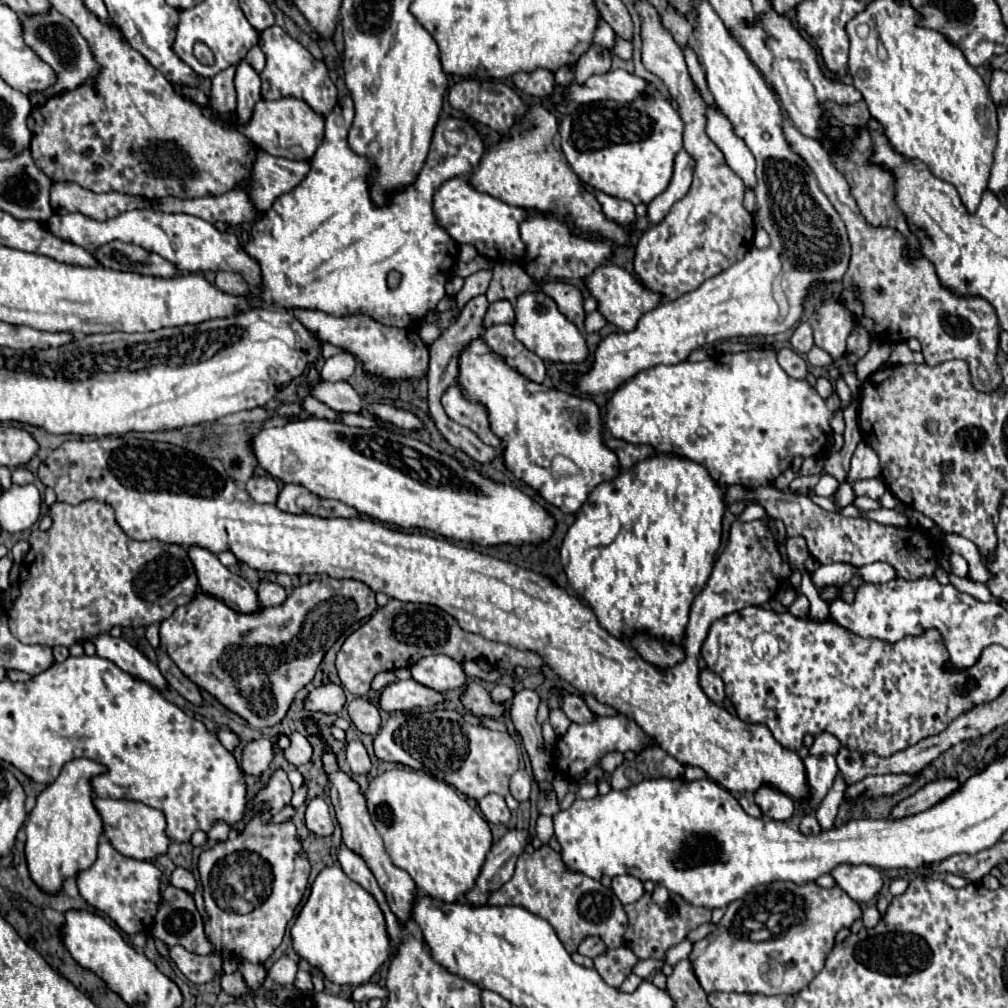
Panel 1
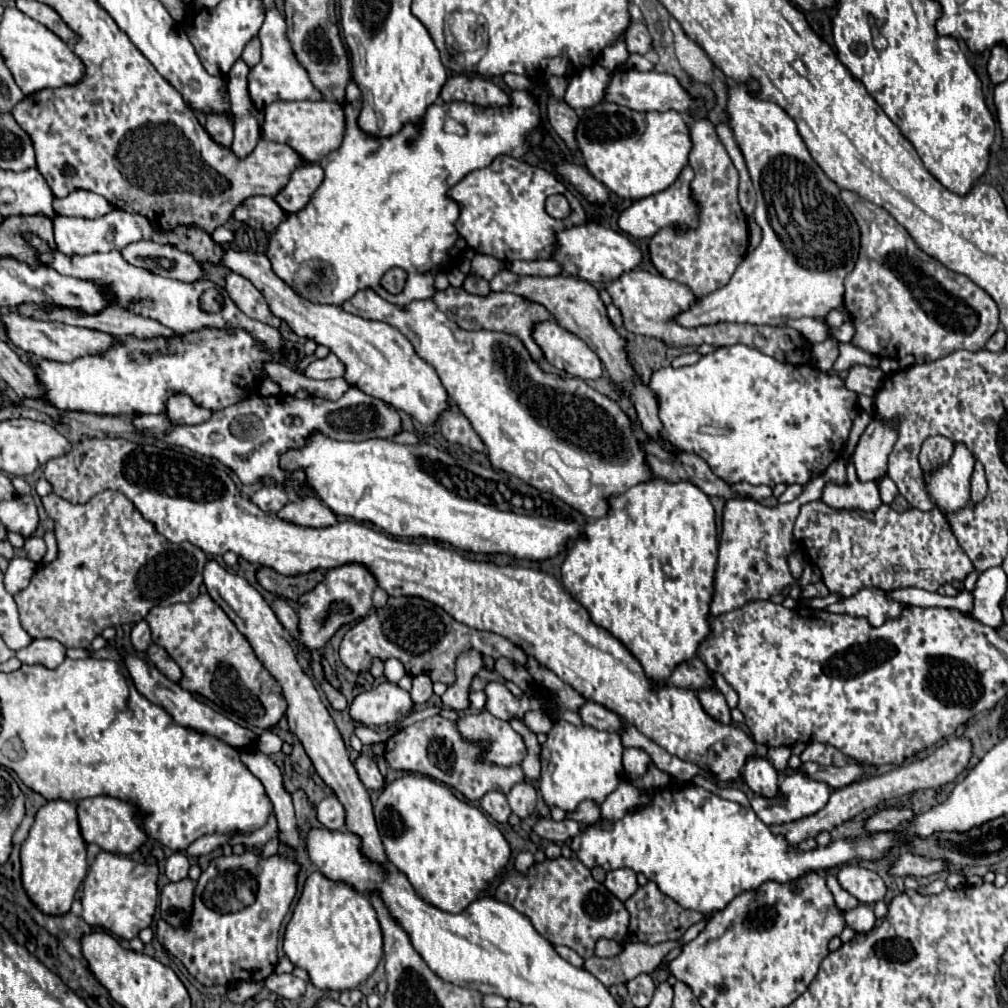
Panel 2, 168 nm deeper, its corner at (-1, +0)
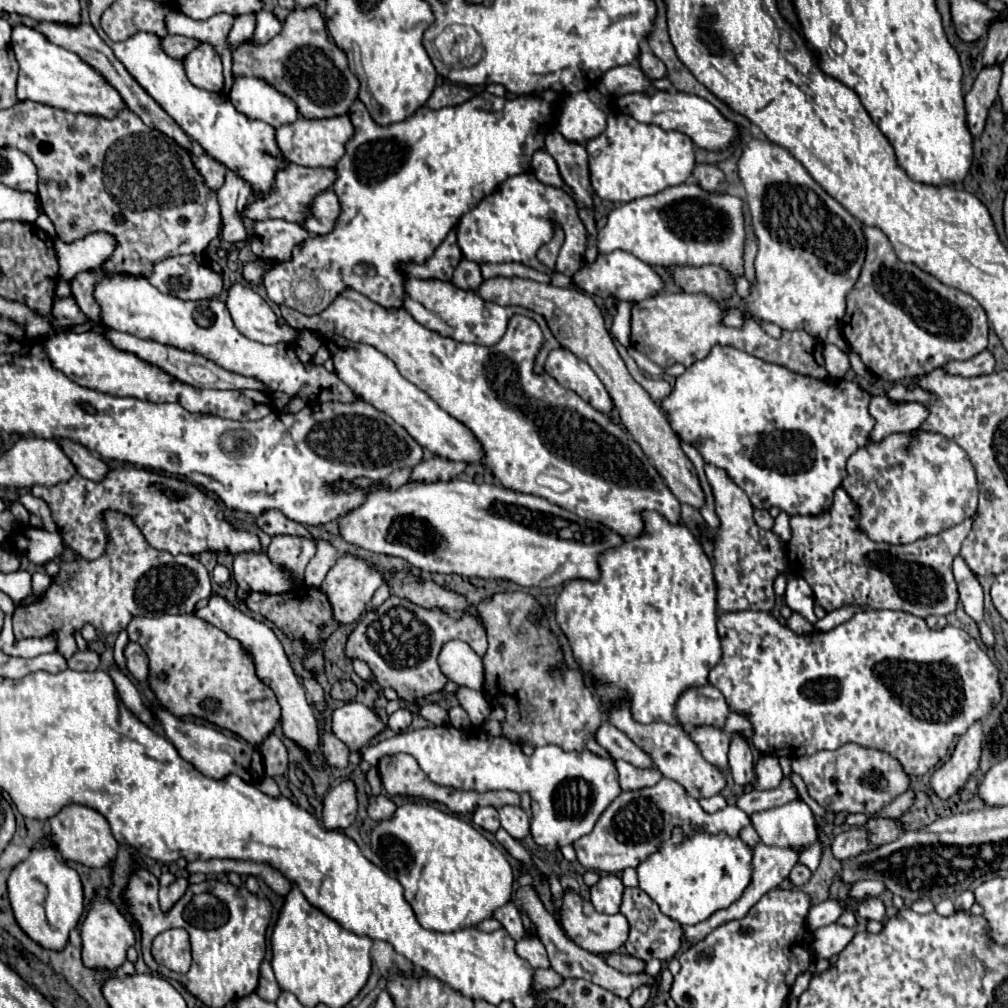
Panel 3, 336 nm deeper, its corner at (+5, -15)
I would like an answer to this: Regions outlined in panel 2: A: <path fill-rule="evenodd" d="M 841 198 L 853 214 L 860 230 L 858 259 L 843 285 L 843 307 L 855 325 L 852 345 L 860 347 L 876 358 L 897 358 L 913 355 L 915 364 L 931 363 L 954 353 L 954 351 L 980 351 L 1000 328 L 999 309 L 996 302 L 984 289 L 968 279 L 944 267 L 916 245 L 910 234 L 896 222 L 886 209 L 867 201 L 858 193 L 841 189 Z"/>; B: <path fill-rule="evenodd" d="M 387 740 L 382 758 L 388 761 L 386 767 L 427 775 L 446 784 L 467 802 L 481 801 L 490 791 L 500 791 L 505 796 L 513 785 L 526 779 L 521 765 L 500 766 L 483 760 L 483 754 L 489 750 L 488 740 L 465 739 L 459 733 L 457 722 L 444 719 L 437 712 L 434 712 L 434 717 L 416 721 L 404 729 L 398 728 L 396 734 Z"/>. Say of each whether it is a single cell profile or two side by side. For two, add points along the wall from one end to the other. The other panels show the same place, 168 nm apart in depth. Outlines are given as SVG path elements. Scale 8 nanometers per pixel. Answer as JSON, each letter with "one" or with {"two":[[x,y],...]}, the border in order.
{"A":"one","B":"one"}

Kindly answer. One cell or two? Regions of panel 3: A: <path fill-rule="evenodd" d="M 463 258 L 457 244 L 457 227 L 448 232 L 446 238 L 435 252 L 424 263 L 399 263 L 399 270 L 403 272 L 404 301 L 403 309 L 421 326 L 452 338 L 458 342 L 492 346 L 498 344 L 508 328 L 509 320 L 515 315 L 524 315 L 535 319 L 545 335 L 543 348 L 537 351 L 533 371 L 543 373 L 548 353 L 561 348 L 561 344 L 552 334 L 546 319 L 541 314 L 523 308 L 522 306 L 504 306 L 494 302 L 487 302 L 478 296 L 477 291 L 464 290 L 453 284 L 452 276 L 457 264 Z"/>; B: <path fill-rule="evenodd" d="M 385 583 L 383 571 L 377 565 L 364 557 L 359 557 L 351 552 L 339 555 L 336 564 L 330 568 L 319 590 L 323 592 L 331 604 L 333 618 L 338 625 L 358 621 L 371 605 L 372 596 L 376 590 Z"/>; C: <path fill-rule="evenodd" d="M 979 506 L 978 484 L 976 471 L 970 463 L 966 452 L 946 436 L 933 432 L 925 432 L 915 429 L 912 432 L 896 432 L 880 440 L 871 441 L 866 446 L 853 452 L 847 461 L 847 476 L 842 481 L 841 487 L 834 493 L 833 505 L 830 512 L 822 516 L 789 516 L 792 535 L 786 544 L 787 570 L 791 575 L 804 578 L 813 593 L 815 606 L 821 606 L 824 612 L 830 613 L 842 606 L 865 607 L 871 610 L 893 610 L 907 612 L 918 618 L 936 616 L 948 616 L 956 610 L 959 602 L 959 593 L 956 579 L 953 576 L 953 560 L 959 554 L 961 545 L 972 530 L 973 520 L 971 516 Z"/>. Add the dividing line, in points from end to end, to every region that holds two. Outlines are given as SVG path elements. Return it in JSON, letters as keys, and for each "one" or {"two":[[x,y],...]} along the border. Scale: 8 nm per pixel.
{"A":{"two":[[403,274],[406,273],[416,278],[438,278],[450,281]]},"B":"one","C":{"two":[[840,487],[857,508],[856,527],[876,541],[906,544],[969,519]]}}

